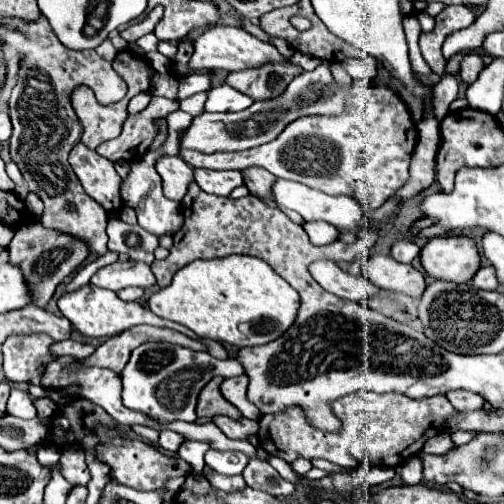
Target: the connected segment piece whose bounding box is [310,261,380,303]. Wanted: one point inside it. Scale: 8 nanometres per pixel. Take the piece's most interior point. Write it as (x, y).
(329, 275)

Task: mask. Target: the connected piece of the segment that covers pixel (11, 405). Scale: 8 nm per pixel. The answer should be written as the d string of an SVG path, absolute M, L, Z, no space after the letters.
M12 389L6 413L14 415L14 417L20 417L20 419L34 419L36 417L36 409L32 405L32 397L26 391Z

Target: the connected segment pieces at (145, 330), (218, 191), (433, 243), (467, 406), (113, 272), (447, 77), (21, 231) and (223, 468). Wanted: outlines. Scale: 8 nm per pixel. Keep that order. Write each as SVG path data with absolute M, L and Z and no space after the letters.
M138 325L112 339L106 339L90 357L82 359L80 365L108 367L114 373L122 373L122 369L126 367L126 363L130 359L130 353L148 341L172 341L176 345L184 345L184 347L192 347L192 349L206 349L200 341L194 341L178 331L150 327L150 325Z
M194 169L194 181L204 189L206 193L228 197L234 187L242 183L244 175L242 171L212 171L212 169Z
M434 237L422 247L420 263L434 279L468 283L480 269L480 255L468 237Z
M464 389L448 391L446 397L450 399L450 403L452 403L458 411L474 411L474 409L480 409L480 407L486 403L484 397L480 397L478 393L464 391Z
M116 261L112 265L106 265L102 269L98 269L92 279L92 285L96 287L104 287L110 291L120 291L124 287L150 287L156 283L150 265L144 263L132 263L132 261Z
M444 73L442 79L434 85L434 93L436 93L434 113L436 113L436 119L442 121L442 117L446 117L448 111L450 111L450 103L452 103L452 101L456 99L456 95L458 95L458 81L456 81L456 75Z
M26 223L16 229L16 235L8 245L8 253L10 263L22 269L32 303L44 309L50 297L54 295L58 283L62 283L70 273L74 273L78 265L88 257L88 247L82 241L76 241L74 237L64 237L64 233L52 233L40 223Z
M216 451L216 455L206 455L206 463L222 473L222 475L240 475L244 471L244 465L246 465L246 459L242 453L220 453Z

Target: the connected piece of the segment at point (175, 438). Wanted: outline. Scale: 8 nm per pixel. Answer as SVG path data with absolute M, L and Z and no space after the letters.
M164 431L164 433L160 433L160 445L162 447L168 447L170 451L176 451L178 447L180 447L180 443L184 441L184 437L180 437L178 433L172 433L172 431Z

